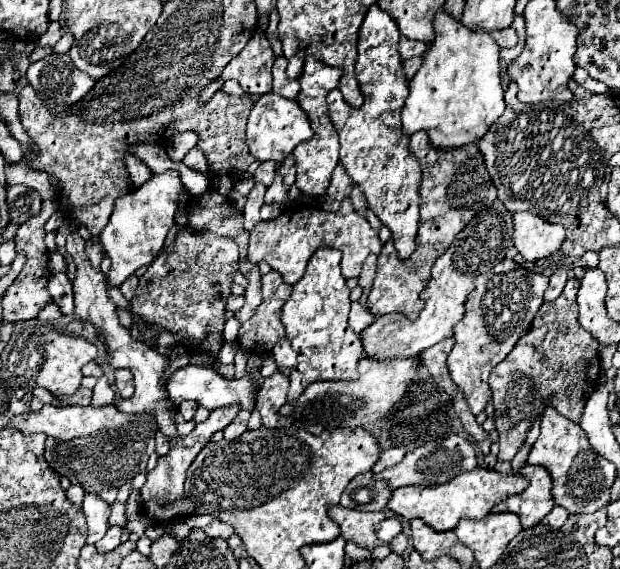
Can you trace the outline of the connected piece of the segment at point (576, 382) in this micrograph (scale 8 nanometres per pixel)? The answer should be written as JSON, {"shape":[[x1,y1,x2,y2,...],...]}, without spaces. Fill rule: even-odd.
{"shape":[[568,279,562,295,556,301,544,303,530,325,530,331,516,343,510,355,500,361,490,373,494,421,500,433,500,461,510,461,526,441,526,435,534,419,546,409,546,403,562,411,568,419,580,423,584,405,590,393,596,389,602,367,598,359,598,341,578,323,578,295,580,279]]}

